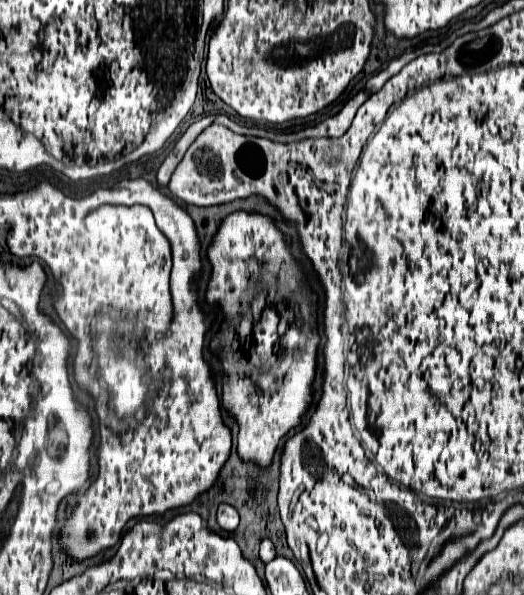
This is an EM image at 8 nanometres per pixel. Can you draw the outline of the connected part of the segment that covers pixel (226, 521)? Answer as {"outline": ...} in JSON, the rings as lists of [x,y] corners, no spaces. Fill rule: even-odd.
{"outline":[[[219,505],[217,511],[217,523],[225,531],[235,531],[239,525],[239,511],[231,505]]]}

